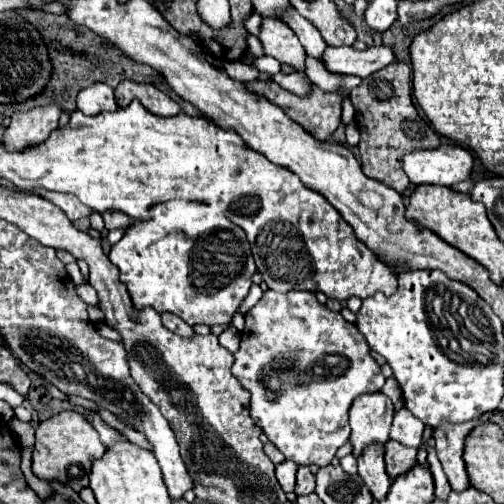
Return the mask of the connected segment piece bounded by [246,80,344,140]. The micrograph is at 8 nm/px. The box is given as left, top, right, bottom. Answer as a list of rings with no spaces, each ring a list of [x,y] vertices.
[[[254,80],[254,82],[248,82],[246,88],[258,96],[266,96],[266,100],[270,100],[272,104],[280,106],[288,118],[292,118],[294,122],[298,122],[308,134],[316,136],[316,140],[326,140],[340,124],[340,116],[342,116],[342,96],[344,92],[342,90],[336,90],[336,92],[324,92],[320,90],[318,86],[312,86],[308,90],[308,94],[304,98],[284,90],[280,84],[276,82],[262,82],[262,80]]]

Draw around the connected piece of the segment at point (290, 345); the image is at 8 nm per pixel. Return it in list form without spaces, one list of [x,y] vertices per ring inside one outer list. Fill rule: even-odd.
[[[264,292],[262,300],[248,312],[246,316],[246,328],[242,332],[242,338],[240,338],[240,348],[238,352],[234,354],[236,362],[232,366],[232,372],[236,376],[236,380],[250,392],[250,416],[254,420],[254,424],[258,428],[262,428],[262,432],[268,436],[270,442],[274,442],[288,460],[296,462],[298,466],[308,466],[308,464],[318,464],[318,466],[326,466],[332,462],[336,450],[350,438],[350,426],[348,426],[348,410],[350,410],[350,404],[356,396],[362,396],[362,394],[370,394],[370,392],[378,392],[382,386],[384,386],[384,374],[380,370],[380,366],[376,364],[376,360],[370,356],[370,348],[366,344],[366,340],[360,336],[358,328],[354,324],[348,324],[342,314],[338,312],[332,312],[328,310],[324,304],[320,304],[316,300],[316,294],[314,292],[288,292],[288,294],[280,294],[280,292]]]

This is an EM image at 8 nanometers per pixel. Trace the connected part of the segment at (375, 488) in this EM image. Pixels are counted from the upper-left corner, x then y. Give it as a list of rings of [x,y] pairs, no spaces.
[[[374,444],[374,448],[366,448],[358,458],[358,476],[370,488],[376,500],[384,500],[390,488],[390,478],[384,468],[384,444]]]

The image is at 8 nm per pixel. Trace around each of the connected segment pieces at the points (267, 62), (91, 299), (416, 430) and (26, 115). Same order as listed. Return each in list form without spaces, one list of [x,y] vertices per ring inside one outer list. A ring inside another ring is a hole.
[[[263,56],[256,58],[250,66],[258,69],[260,72],[267,72],[271,75],[278,73],[281,70],[281,64],[271,56]]]
[[[82,284],[78,286],[78,296],[88,304],[88,306],[100,306],[98,304],[98,294],[90,284]]]
[[[402,408],[394,414],[394,422],[392,422],[392,430],[390,430],[392,440],[396,440],[408,448],[418,448],[422,444],[422,432],[424,432],[422,420],[418,420],[410,410]]]
[[[56,104],[14,114],[2,136],[2,146],[6,150],[26,150],[38,146],[50,136],[52,130],[56,130],[58,118],[60,108]]]

